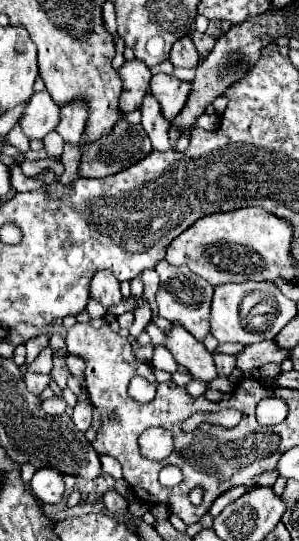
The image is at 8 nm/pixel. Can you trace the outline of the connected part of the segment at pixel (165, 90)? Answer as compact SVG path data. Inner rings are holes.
M159 73L151 81L151 91L153 91L153 97L161 103L163 115L171 121L183 109L191 91L191 83Z

